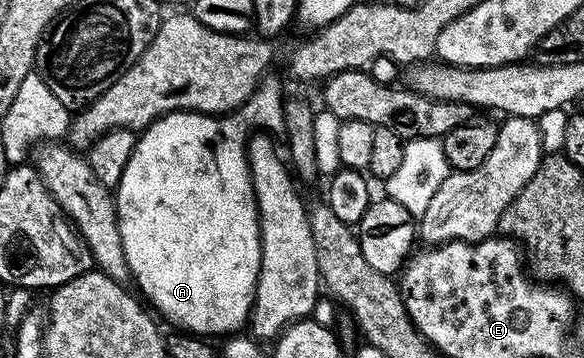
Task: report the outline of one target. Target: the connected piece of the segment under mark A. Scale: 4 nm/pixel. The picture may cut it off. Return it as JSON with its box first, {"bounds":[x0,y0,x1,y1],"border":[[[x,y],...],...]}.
{"bounds":[116,73,286,337],"border":[[[268,73],[250,95],[248,101],[242,103],[237,111],[227,112],[221,117],[202,115],[198,111],[173,111],[159,117],[155,123],[151,123],[138,135],[138,144],[128,161],[128,169],[124,169],[124,177],[120,177],[118,182],[116,188],[118,232],[120,233],[120,241],[124,245],[124,257],[130,266],[133,282],[138,282],[139,288],[137,287],[137,290],[144,296],[145,302],[159,316],[162,314],[174,326],[171,328],[177,329],[179,332],[199,337],[212,337],[210,335],[230,337],[241,332],[238,331],[241,327],[243,330],[247,326],[250,310],[254,304],[254,290],[258,284],[260,253],[262,252],[260,249],[260,233],[258,232],[258,206],[254,196],[254,186],[250,180],[249,136],[256,130],[270,133],[275,133],[274,131],[280,133],[285,130],[283,125],[283,105],[286,100],[286,93],[284,93],[283,81],[274,74]]]}

